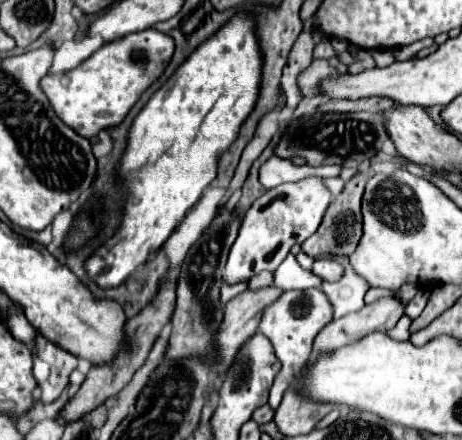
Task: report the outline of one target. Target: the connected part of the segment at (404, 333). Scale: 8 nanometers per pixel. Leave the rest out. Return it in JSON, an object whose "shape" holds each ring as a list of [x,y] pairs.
{"shape":[[[401,316],[395,327],[389,330],[388,335],[399,341],[409,340],[409,322],[411,322],[411,318]]]}

